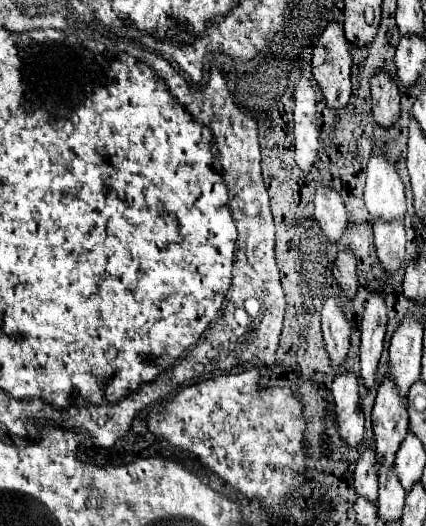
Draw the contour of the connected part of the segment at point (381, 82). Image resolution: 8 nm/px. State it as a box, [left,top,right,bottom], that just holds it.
[370,70,400,128]

